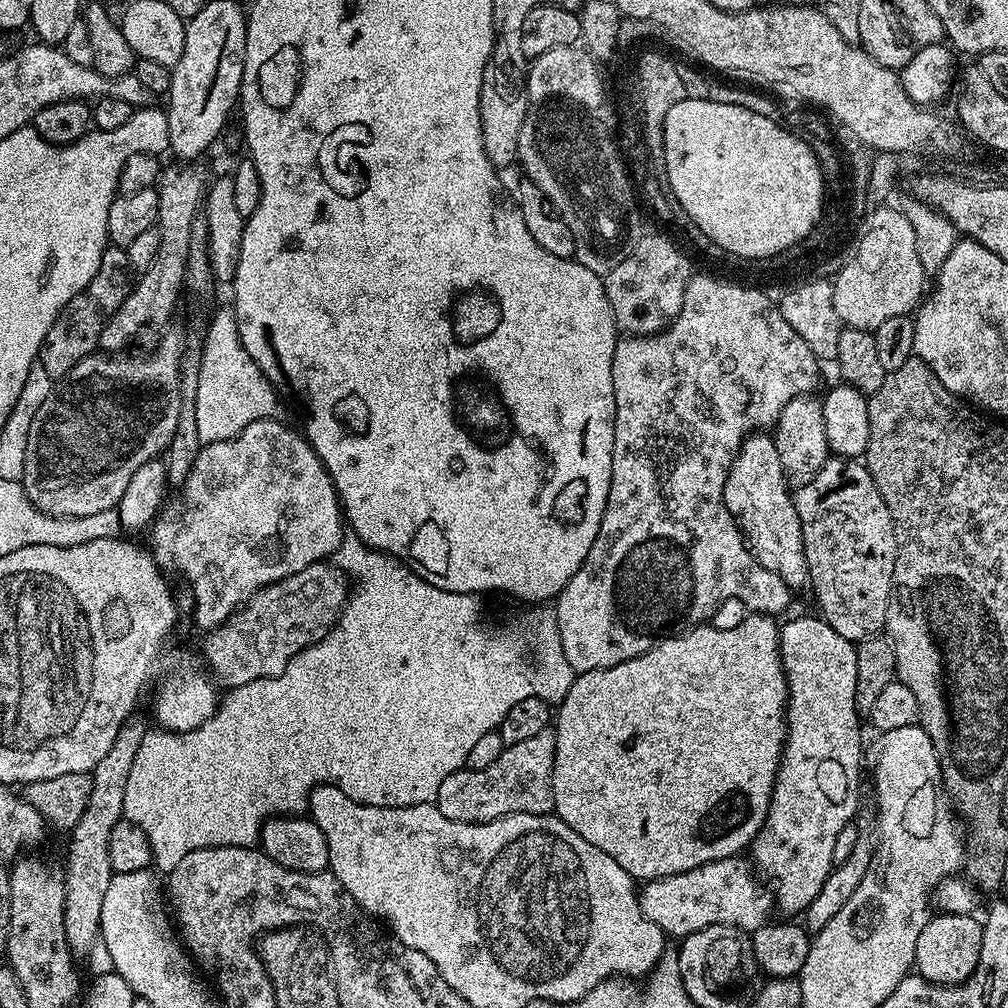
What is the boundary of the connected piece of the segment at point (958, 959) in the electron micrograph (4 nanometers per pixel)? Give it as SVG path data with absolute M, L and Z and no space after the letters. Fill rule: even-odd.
M940 912L933 915L932 919L922 926L922 934L918 934L918 950L916 951L915 971L922 978L926 978L932 984L963 984L974 974L978 966L978 954L982 950L982 930L983 923L979 919L975 920L975 915L950 914Z

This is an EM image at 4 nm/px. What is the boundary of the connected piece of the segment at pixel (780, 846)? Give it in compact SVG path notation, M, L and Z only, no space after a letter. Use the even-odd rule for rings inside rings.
M819 615L796 616L793 620L788 620L785 624L779 625L780 630L780 661L784 667L784 677L788 683L788 707L786 709L786 735L784 738L784 752L780 756L780 769L776 775L776 785L772 791L772 801L770 810L766 814L766 822L758 830L758 834L752 839L750 845L750 860L761 873L765 872L770 879L776 880L774 887L774 904L777 909L784 912L796 912L803 914L818 898L818 890L826 882L826 878L831 874L834 867L834 845L838 839L838 833L850 823L857 819L856 807L860 804L860 720L861 713L856 710L854 702L854 686L858 686L858 654L856 644L853 641L842 638L838 630L834 630Z

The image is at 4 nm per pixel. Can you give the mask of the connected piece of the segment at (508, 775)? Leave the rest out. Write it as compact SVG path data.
M549 726L539 734L526 738L526 742L509 744L498 759L486 770L470 770L467 766L450 774L442 786L438 786L435 805L446 818L467 824L485 824L510 814L549 815L553 811L552 771L556 729Z

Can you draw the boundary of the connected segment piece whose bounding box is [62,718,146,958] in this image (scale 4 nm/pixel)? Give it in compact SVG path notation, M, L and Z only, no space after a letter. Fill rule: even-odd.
M139 718L128 720L122 730L118 730L118 738L114 738L114 746L106 750L102 762L91 770L90 802L86 802L86 811L82 818L70 829L72 836L68 840L68 861L62 864L64 870L64 925L66 926L66 942L73 956L87 958L92 955L94 942L100 939L100 923L102 922L102 902L106 902L106 890L110 890L110 882L114 875L110 862L110 834L112 828L124 814L126 802L126 781L130 778L130 769L134 767L134 758L138 754L138 746L142 746L142 738L146 725Z

